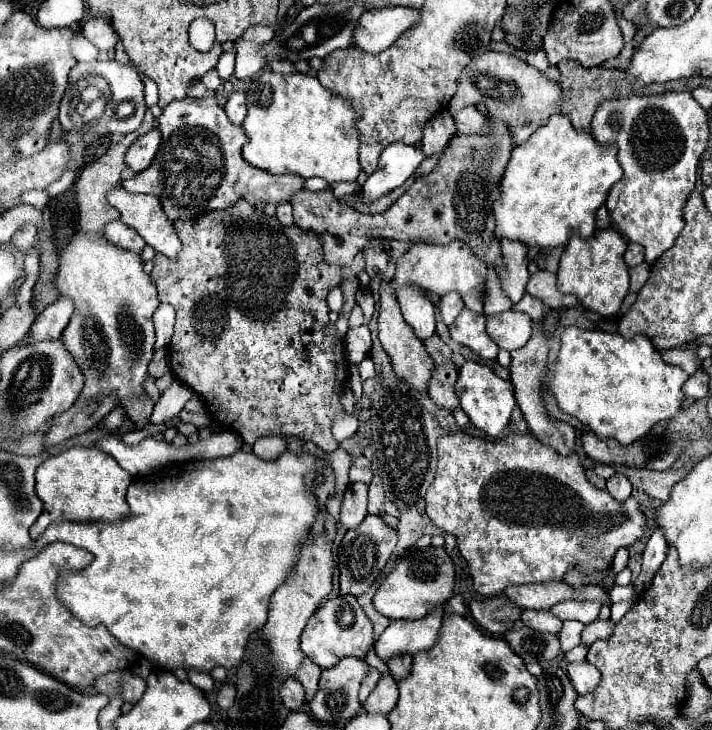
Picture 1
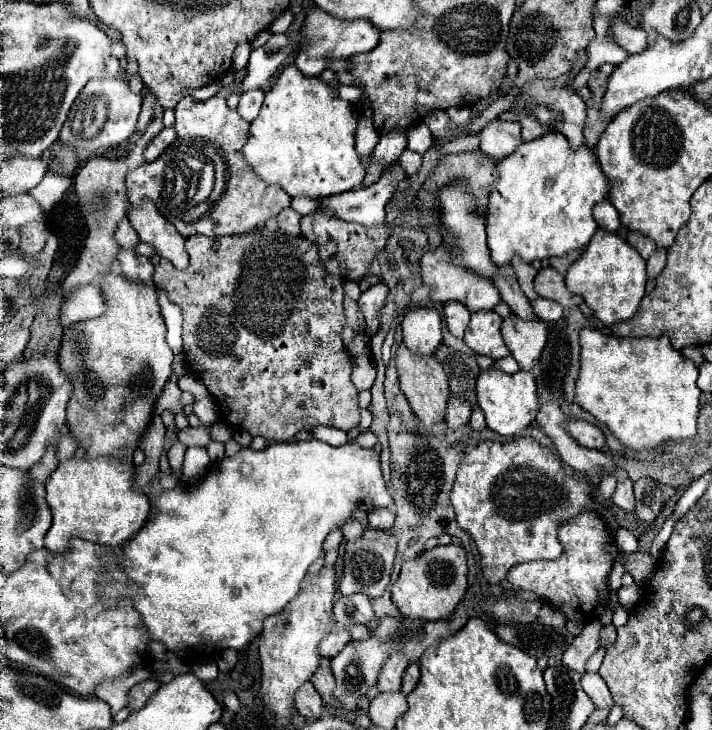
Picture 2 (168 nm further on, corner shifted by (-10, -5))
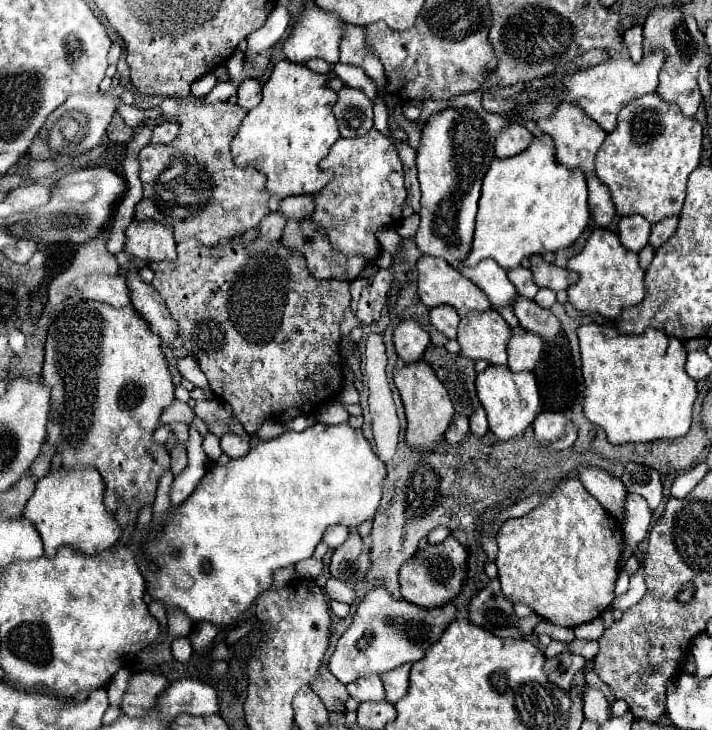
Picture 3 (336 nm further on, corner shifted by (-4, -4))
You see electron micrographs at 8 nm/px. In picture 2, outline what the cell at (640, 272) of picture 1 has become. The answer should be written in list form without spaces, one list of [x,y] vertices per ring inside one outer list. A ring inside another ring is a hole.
[[[656,250],[650,260],[648,260],[648,268],[646,268],[646,276],[648,280],[654,280],[666,266],[666,250]]]

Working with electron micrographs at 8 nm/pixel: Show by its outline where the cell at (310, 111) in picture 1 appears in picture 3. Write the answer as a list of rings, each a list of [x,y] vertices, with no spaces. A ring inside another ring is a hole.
[[[278,61],[270,73],[270,79],[262,85],[262,101],[248,111],[236,137],[232,139],[232,155],[240,167],[256,167],[266,175],[266,191],[274,197],[288,195],[314,195],[330,181],[330,171],[320,171],[318,163],[326,157],[330,147],[338,141],[338,125],[332,115],[332,103],[336,93],[326,85],[326,77],[310,71],[306,65],[292,61]]]

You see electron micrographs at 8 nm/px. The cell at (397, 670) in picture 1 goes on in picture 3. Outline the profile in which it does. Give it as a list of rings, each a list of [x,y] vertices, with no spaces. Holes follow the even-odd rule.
[[[402,665],[402,667],[396,667],[388,673],[382,673],[382,683],[384,683],[384,691],[386,691],[386,701],[388,703],[396,703],[398,699],[402,699],[408,691],[408,671],[410,671],[410,665]]]

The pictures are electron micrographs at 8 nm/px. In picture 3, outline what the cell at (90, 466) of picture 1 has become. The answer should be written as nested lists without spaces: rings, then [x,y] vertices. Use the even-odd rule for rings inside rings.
[[[94,467],[58,469],[42,477],[36,483],[34,495],[28,499],[22,517],[36,527],[44,543],[46,557],[54,555],[54,551],[62,545],[70,545],[84,555],[102,553],[104,549],[112,547],[118,541],[122,531],[116,519],[106,511],[104,483]]]

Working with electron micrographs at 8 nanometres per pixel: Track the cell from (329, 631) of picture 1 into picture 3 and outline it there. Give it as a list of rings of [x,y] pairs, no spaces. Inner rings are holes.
[[[330,577],[330,579],[326,581],[324,591],[326,591],[326,595],[328,595],[330,599],[336,599],[336,601],[342,601],[342,603],[348,603],[348,605],[356,599],[354,589],[352,589],[348,583],[344,583],[344,581],[336,579],[336,577]]]

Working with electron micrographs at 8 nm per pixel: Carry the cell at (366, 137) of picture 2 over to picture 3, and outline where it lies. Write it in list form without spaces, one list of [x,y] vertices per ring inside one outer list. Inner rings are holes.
[[[342,87],[338,91],[338,99],[334,103],[334,117],[338,121],[338,129],[342,137],[366,135],[374,127],[372,121],[374,101],[364,95],[362,89]]]

